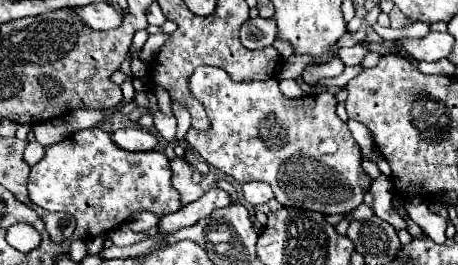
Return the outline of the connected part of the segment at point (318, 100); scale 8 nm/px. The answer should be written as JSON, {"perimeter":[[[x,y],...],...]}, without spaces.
{"perimeter":[[[200,66],[196,68],[196,72],[192,74],[190,78],[190,90],[192,94],[204,104],[206,108],[206,114],[208,114],[208,120],[210,120],[210,128],[206,132],[196,132],[196,128],[190,126],[190,130],[186,132],[186,142],[210,164],[214,166],[216,170],[232,176],[234,180],[238,180],[240,184],[244,182],[252,182],[252,180],[260,180],[260,182],[266,182],[272,186],[274,194],[276,194],[276,200],[282,204],[282,206],[290,206],[290,208],[304,208],[304,210],[314,210],[314,212],[320,212],[320,214],[348,214],[350,210],[354,210],[356,206],[362,204],[364,200],[364,192],[366,192],[366,186],[372,182],[370,176],[362,170],[360,162],[362,162],[362,154],[360,154],[360,146],[356,144],[356,140],[352,138],[346,122],[342,122],[338,116],[336,116],[336,96],[330,94],[330,92],[322,92],[322,94],[314,94],[314,96],[300,96],[300,98],[286,98],[280,88],[278,88],[278,80],[270,78],[270,80],[264,80],[264,82],[234,82],[222,68],[214,68],[214,66]]]}

